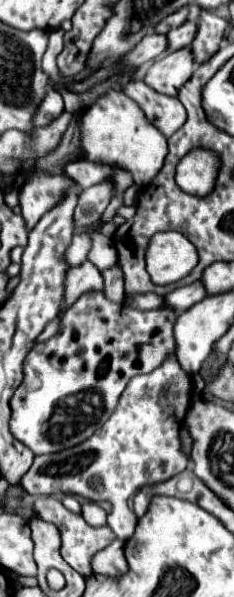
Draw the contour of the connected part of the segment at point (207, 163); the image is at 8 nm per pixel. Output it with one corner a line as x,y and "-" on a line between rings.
192,150
180,160
176,170
176,182
184,192
194,196
206,196
216,182
218,156
210,150

